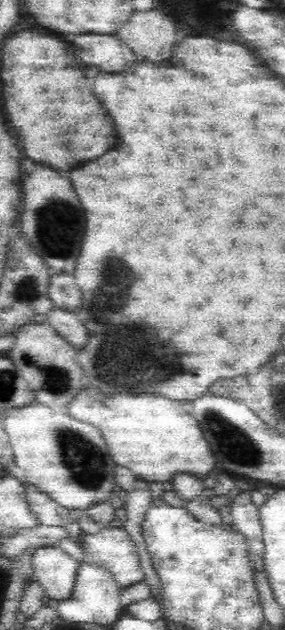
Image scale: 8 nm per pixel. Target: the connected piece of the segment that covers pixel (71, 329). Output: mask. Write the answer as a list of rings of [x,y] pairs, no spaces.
[[[51,307],[45,316],[45,324],[53,328],[66,342],[69,342],[74,347],[81,347],[85,342],[85,328],[77,321],[77,317],[73,316],[71,311],[66,311],[60,307]]]

